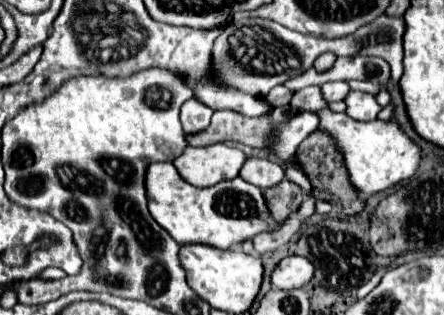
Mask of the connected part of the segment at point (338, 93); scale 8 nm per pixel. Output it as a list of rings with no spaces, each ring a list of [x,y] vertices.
[[[326,82],[326,84],[320,86],[320,90],[322,90],[322,96],[324,96],[326,102],[338,102],[346,96],[346,92],[350,88],[348,88],[346,82]]]

